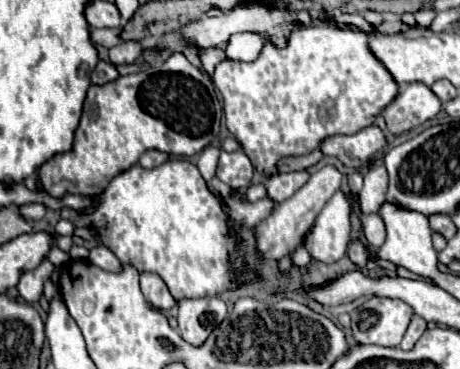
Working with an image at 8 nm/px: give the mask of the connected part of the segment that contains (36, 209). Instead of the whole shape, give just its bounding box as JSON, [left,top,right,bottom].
[19,203,45,221]

